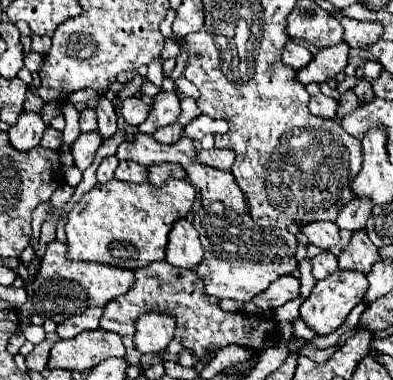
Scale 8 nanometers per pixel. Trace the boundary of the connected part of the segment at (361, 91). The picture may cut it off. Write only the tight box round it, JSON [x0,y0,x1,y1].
[354,79,375,101]

